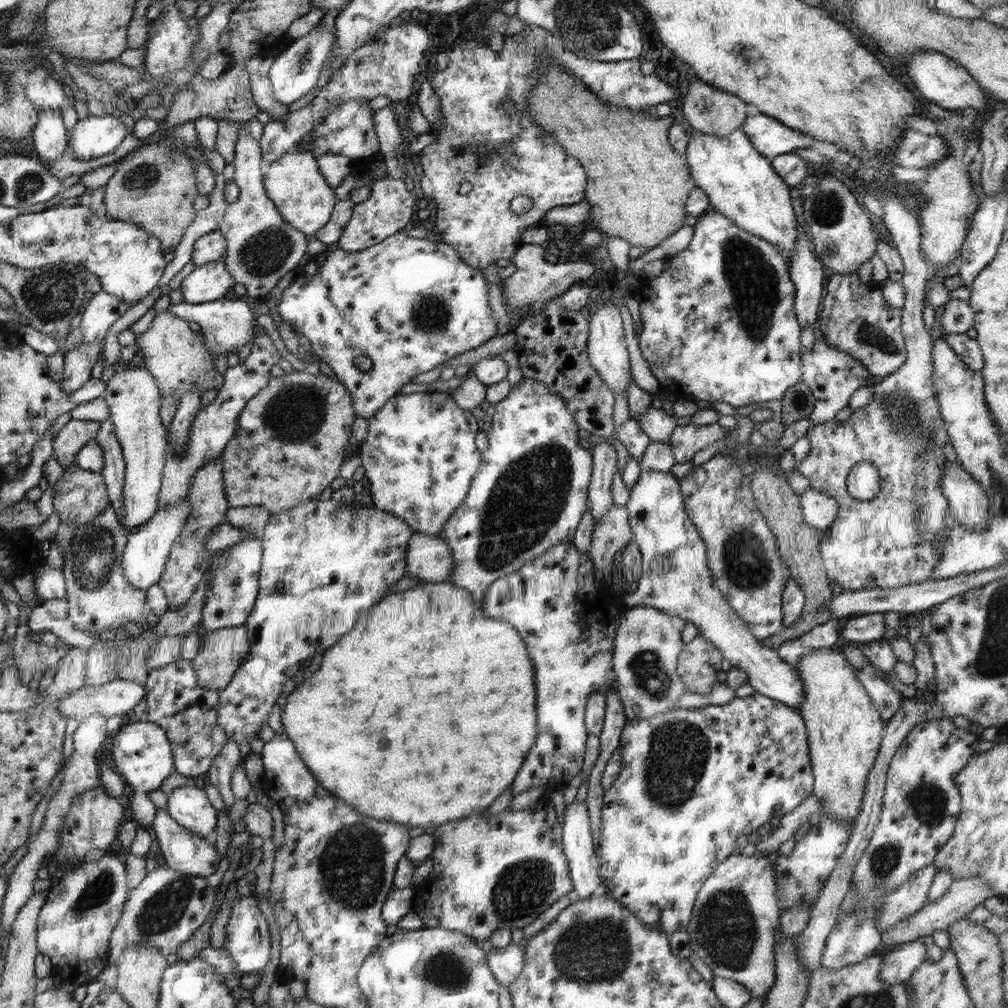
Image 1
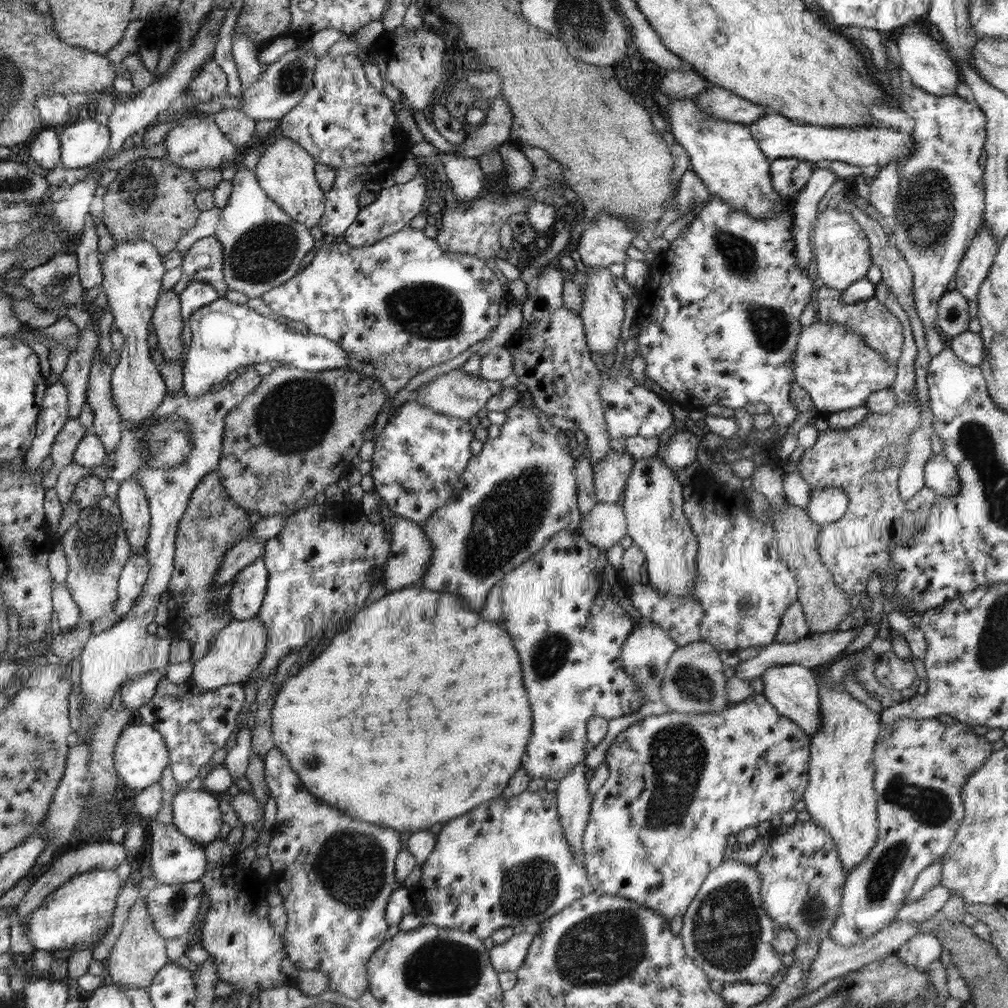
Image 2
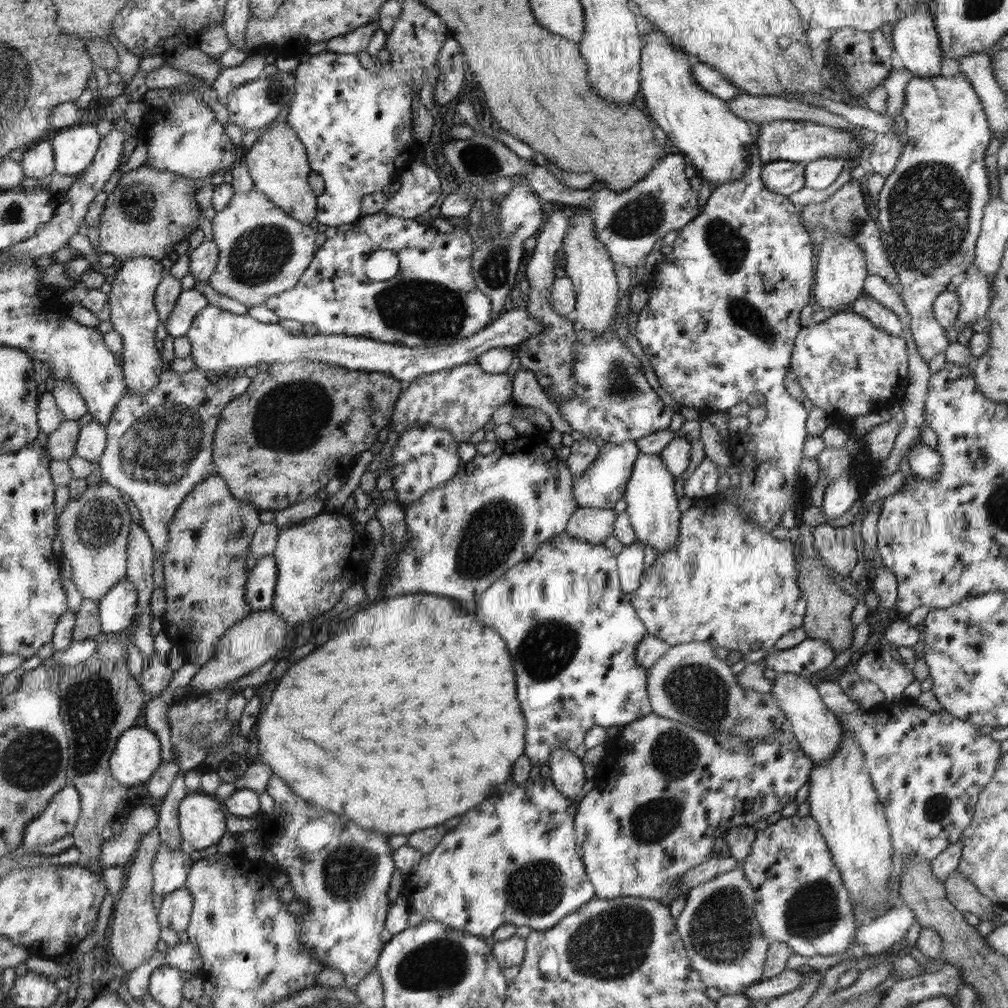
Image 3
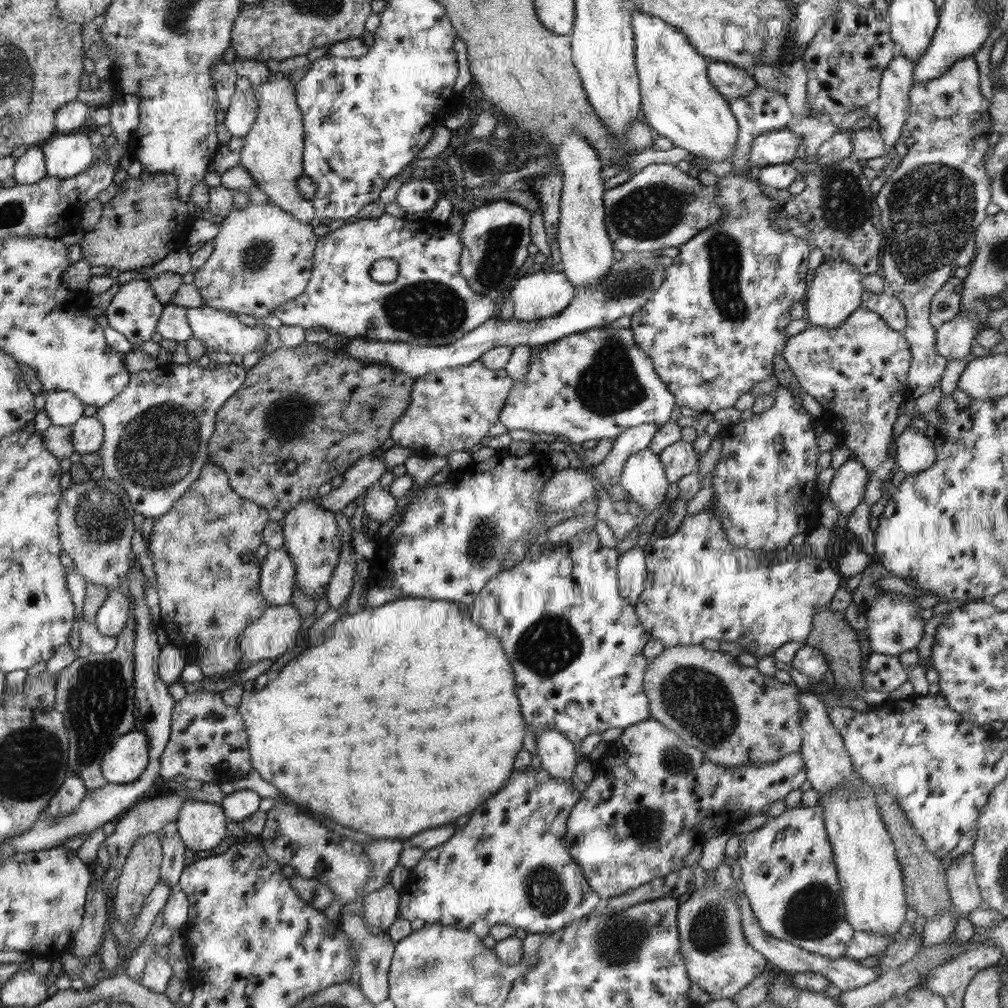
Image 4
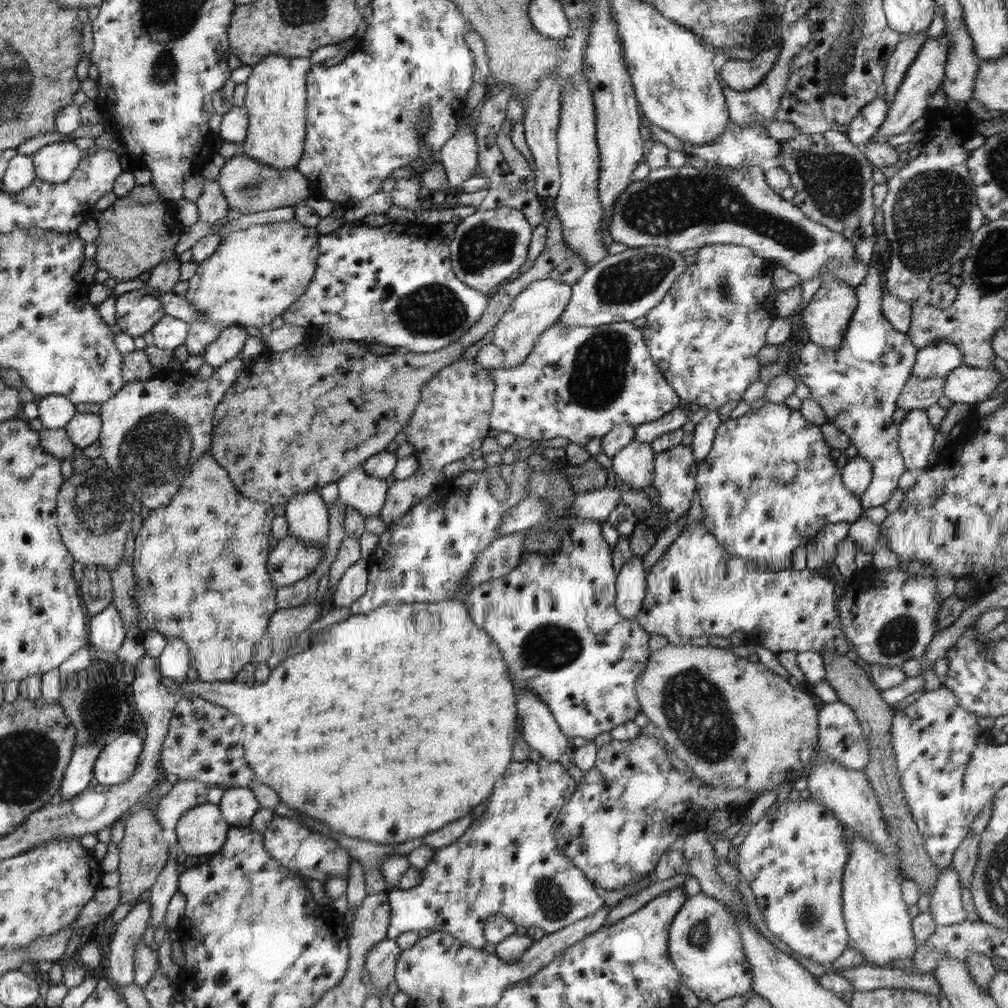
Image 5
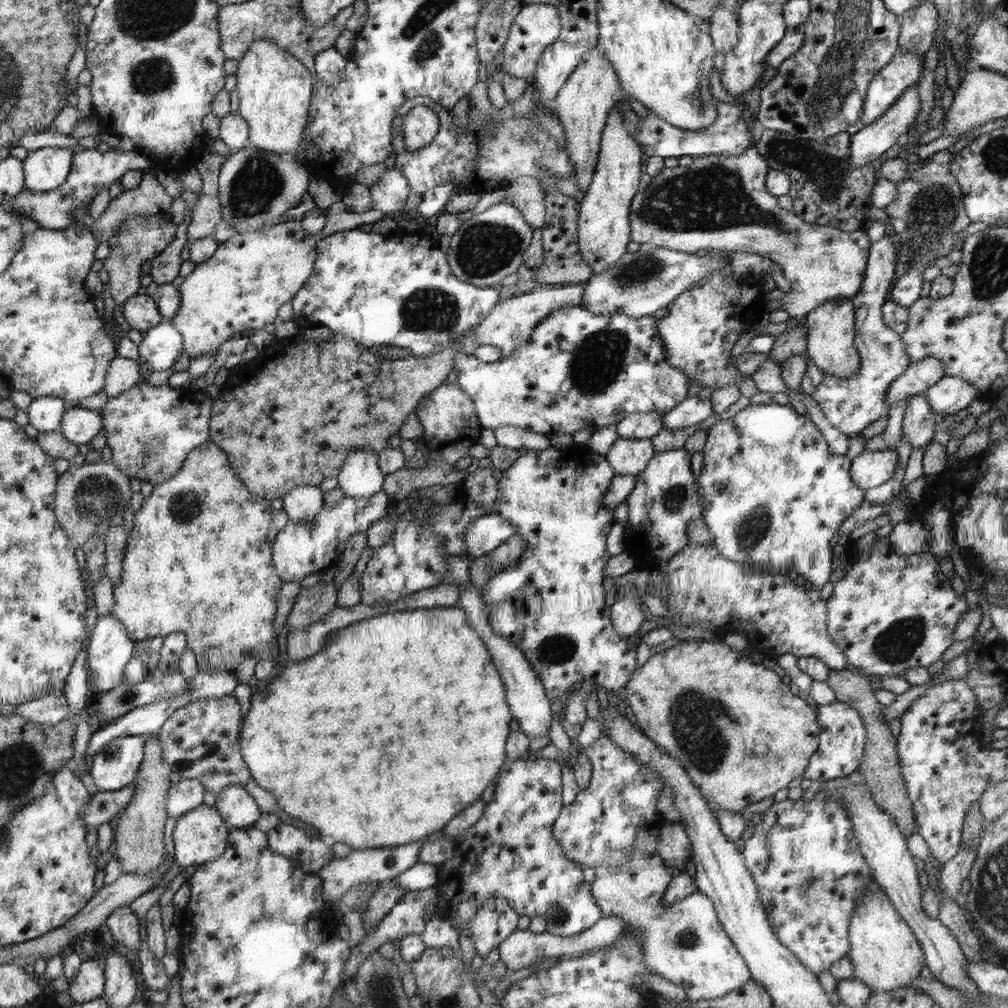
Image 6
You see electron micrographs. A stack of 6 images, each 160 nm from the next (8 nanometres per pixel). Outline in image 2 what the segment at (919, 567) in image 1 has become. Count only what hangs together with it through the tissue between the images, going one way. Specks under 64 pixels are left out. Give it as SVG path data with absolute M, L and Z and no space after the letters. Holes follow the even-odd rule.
M898 162L880 167L870 185L870 198L864 203L874 206L882 216L894 218L898 201ZM916 388L910 394L910 400L897 402L896 406L886 414L870 413L862 422L847 429L828 428L822 431L817 442L805 449L800 464L795 468L804 478L810 488L842 488L849 498L846 514L835 523L821 527L818 532L818 549L820 560L832 574L836 586L852 598L853 595L866 594L868 579L872 573L878 573L884 580L896 580L896 566L890 560L888 547L892 543L899 546L912 545L912 538L918 537L924 531L929 512L935 503L937 494L924 486L918 494L910 500L904 500L899 493L899 474L904 466L909 450L909 434L920 426L921 408Z

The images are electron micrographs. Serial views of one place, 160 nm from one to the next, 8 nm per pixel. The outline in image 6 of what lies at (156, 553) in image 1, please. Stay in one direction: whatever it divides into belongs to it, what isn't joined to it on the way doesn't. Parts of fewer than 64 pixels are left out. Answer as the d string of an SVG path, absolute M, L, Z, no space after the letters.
M100 616L92 630L90 644L86 649L90 690L94 695L112 690L124 683L126 663L132 659L135 642L128 636L123 624L114 616Z

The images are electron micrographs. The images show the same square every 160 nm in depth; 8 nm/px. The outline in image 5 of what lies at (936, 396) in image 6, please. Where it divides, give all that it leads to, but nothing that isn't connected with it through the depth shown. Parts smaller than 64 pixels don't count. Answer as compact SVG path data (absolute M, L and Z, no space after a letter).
M962 364L945 376L943 395L946 396L946 398L949 398L953 403L962 402L974 407L975 405L988 400L992 392L998 388L998 384L1002 381L1000 372L994 367L983 369Z

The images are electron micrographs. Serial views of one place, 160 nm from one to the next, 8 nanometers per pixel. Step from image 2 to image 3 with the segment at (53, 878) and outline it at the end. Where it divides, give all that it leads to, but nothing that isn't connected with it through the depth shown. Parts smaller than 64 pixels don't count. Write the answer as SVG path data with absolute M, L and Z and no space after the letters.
M152 804L138 805L128 814L120 834L113 834L101 846L99 860L104 869L123 866L139 847L139 840L157 826L158 813Z

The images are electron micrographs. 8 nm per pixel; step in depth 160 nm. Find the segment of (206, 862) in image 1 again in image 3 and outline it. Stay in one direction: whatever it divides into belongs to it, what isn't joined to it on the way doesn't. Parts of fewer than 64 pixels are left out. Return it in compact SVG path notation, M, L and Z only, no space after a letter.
M161 842L154 862L155 891L164 896L184 888L193 863L185 845L173 851Z

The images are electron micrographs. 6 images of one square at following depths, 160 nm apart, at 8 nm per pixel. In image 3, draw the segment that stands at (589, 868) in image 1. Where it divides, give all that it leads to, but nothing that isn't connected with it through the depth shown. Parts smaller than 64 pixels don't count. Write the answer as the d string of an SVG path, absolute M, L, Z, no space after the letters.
M557 748L551 753L548 764L550 767L550 778L568 800L575 800L578 804L585 795L583 789L587 779L584 777L584 762L571 750Z

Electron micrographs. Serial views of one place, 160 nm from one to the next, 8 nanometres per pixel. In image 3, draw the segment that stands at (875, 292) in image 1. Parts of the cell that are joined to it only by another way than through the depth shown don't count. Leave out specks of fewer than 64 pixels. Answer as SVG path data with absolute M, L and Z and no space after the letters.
M864 293L852 304L850 310L867 318L876 328L885 330L886 333L898 337L903 333L898 315L890 308L886 308L873 296Z

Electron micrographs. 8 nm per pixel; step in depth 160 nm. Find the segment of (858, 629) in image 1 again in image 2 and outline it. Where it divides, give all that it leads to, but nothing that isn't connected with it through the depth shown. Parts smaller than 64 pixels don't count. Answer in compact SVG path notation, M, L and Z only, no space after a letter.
M852 629L847 631L838 630L827 633L813 633L792 644L780 643L776 640L776 642L762 648L758 656L744 662L740 661L740 664L735 667L736 677L751 681L763 675L764 672L768 671L768 668L786 666L786 664L798 664L798 666L804 666L804 668L813 670L818 666L828 664L828 662L834 662L846 650L846 647L856 640L859 631L858 629Z

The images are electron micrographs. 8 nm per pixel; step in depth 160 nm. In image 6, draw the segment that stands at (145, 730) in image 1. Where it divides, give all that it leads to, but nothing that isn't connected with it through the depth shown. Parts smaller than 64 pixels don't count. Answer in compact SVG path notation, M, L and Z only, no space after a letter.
M124 735L108 742L93 756L89 764L89 774L94 784L99 790L110 792L130 786L139 776L139 768L146 756L145 751L146 737Z

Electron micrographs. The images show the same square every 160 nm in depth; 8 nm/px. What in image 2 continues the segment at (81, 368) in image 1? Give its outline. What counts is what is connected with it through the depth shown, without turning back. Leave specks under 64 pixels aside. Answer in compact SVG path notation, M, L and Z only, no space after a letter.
M56 381L43 398L42 413L39 415L38 435L30 450L23 456L27 468L40 470L40 464L50 456L55 436L62 430L69 415L68 387Z

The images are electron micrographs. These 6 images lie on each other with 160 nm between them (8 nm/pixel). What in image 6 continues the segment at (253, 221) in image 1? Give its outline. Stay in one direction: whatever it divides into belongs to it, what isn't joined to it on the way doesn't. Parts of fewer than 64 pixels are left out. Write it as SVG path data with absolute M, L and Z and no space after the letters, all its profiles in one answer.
M286 220L284 224L275 224L274 227L267 228L263 231L248 231L238 233L235 236L227 238L224 242L218 245L218 248L214 251L214 254L206 260L195 266L195 269L184 279L184 282L180 284L179 291L182 297L182 306L176 313L176 316L170 320L170 322L176 325L182 334L184 340L185 351L192 357L201 357L204 355L214 355L215 351L220 348L224 343L227 343L232 336L238 335L238 332L244 330L260 330L263 329L266 324L272 324L276 318L278 318L278 310L281 310L282 304L286 305L286 302L293 300L299 291L302 291L306 286L306 282L314 274L315 260L318 258L318 236L309 233L307 229L303 227L301 221Z

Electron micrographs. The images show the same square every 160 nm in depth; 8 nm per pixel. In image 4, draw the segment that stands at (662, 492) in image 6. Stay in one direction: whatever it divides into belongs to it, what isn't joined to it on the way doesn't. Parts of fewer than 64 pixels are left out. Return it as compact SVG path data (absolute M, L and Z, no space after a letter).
M682 439L678 443L666 447L658 455L666 469L667 479L672 482L678 482L682 476L688 476L696 470L699 460L693 443Z

